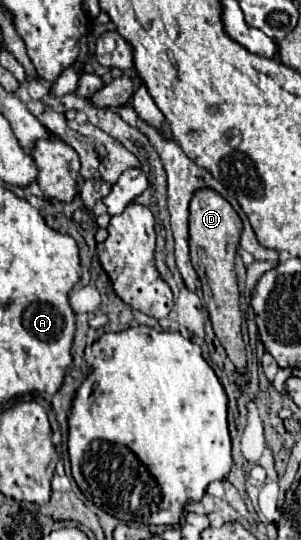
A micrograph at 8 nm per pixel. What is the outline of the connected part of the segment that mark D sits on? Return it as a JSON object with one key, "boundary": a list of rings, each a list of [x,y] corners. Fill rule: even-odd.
{"boundary":[[[201,189],[191,199],[189,207],[189,245],[191,245],[191,263],[203,283],[203,297],[207,303],[207,311],[213,323],[213,331],[221,345],[227,351],[227,357],[233,361],[235,371],[239,375],[247,369],[245,359],[245,343],[241,337],[241,311],[239,311],[239,287],[235,277],[235,255],[241,235],[241,219],[233,211],[233,207],[213,189]]]}

